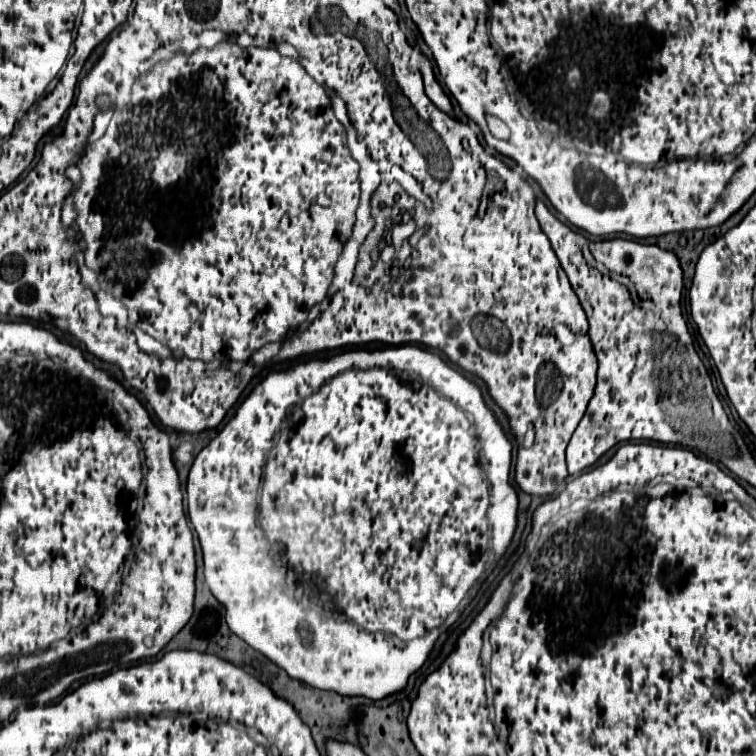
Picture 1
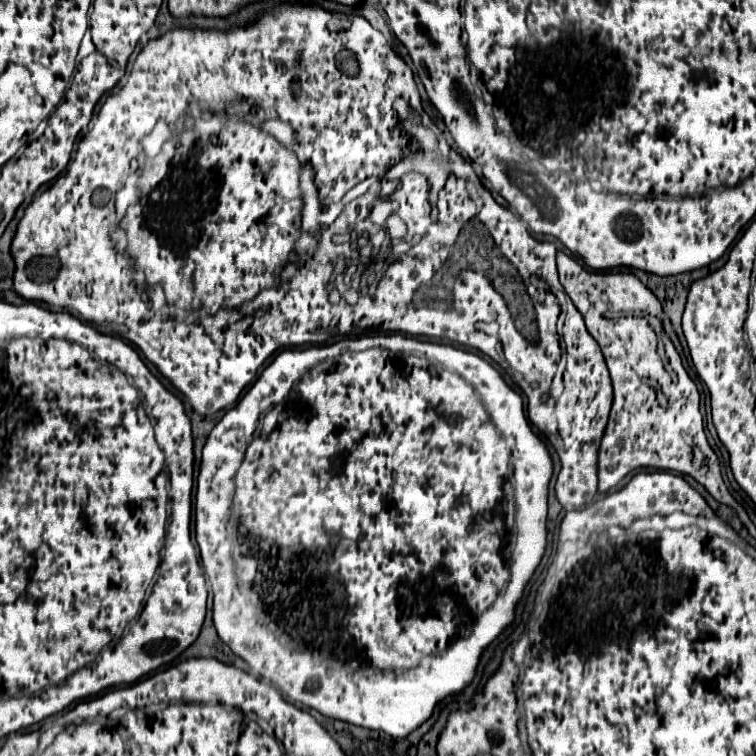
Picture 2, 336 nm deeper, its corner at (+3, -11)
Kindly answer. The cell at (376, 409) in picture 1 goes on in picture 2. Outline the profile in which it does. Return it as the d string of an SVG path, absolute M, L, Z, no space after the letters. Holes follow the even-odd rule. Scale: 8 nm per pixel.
M379 334L352 339L347 337L330 345L313 345L305 350L285 348L263 370L259 380L239 400L239 404L221 418L221 422L211 430L203 446L203 460L201 460L199 480L197 480L197 494L195 494L195 538L199 544L203 570L209 576L211 590L215 594L213 622L219 632L219 638L249 664L255 676L279 686L279 690L285 696L289 696L293 702L301 702L307 708L313 708L323 716L335 720L343 720L369 730L387 732L393 738L407 738L413 730L417 730L433 716L433 708L437 706L437 702L441 702L447 696L461 694L463 688L473 682L483 650L513 622L515 606L521 600L525 586L529 584L547 548L545 522L547 522L549 480L553 476L551 454L529 424L523 408L523 398L503 380L497 368L493 368L485 358L475 353L463 347L421 341L403 334ZM249 436L253 436L251 442ZM505 444L509 444L509 450ZM509 460L513 464L513 484L511 484ZM249 488L255 488L257 492L249 492ZM513 494L517 496L517 526L515 526ZM515 534L517 534L517 542L515 542ZM511 548L513 548L513 562L511 562L513 566L509 566ZM505 582L508 582L507 586ZM291 586L293 592L287 592ZM259 592L265 592L265 598ZM325 592L333 592L333 596L325 600ZM447 602L449 602L449 610L441 608ZM463 624L471 624L473 632L470 636L461 636L449 644ZM423 656L425 660L421 660Z

